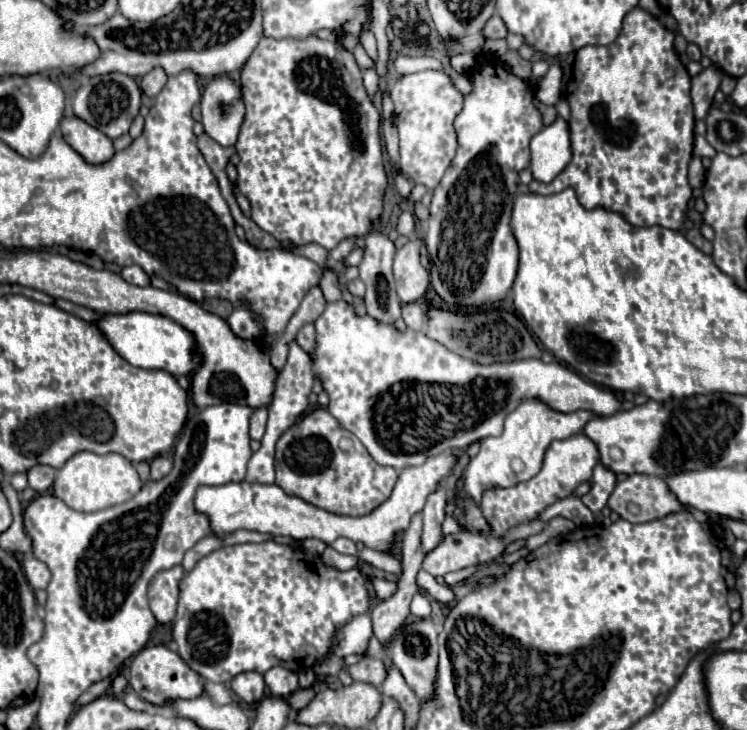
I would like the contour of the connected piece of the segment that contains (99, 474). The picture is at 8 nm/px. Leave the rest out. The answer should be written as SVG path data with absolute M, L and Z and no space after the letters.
M78 452L56 472L54 480L54 496L58 496L72 510L80 512L96 512L114 504L122 504L140 488L142 482L136 474L136 468L120 454L98 456L92 452Z

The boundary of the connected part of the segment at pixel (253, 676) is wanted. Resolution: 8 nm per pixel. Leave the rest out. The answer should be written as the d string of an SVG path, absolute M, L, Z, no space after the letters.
M242 672L232 680L232 690L248 704L258 704L264 698L264 678L258 672Z

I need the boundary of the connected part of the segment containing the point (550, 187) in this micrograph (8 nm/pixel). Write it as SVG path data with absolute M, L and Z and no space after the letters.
M634 8L632 12L626 14L622 30L612 44L608 44L608 46L584 46L576 52L574 70L572 70L568 86L566 86L566 96L568 96L568 104L570 104L570 110L572 110L570 120L568 120L570 142L572 142L572 160L552 182L548 182L548 184L532 182L530 190L534 194L556 194L556 192L562 192L564 188L574 188L578 202L584 208L602 206L606 210L622 214L632 226L654 226L654 224L658 224L658 226L664 226L664 228L670 228L670 230L676 230L676 232L682 232L682 234L688 232L686 210L688 210L688 202L692 198L692 188L688 184L688 162L692 160L692 146L694 146L694 112L692 112L692 98L690 98L690 76L688 76L686 68L680 66L672 44L674 44L674 34L670 30L666 30L648 12Z

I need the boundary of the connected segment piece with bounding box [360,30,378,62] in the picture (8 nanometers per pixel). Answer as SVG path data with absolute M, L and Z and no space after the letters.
M366 30L366 32L362 34L360 42L362 42L362 46L364 46L366 54L368 54L368 56L370 56L370 58L376 62L376 60L378 60L378 52L376 52L376 40L374 40L372 30Z

